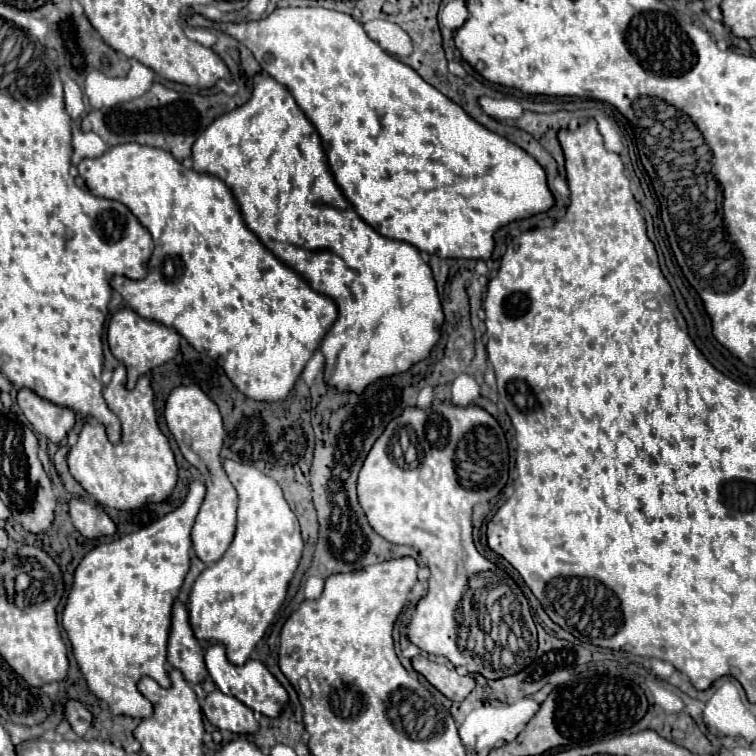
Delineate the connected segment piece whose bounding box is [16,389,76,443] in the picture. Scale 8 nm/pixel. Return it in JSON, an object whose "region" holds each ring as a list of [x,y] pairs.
{"region":[[[18,389],[16,401],[18,401],[20,411],[30,421],[30,425],[54,443],[60,443],[66,437],[66,433],[74,427],[76,419],[74,419],[72,409],[54,405],[54,403],[38,397],[30,389]]]}

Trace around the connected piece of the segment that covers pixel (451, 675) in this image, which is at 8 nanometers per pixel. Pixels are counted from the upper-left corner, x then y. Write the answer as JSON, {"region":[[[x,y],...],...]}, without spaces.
{"region":[[[416,655],[412,659],[412,667],[428,679],[430,685],[434,685],[442,695],[446,695],[452,701],[462,701],[466,695],[474,689],[472,677],[462,677],[454,669],[448,669],[446,665],[440,665],[432,661],[428,655]]]}

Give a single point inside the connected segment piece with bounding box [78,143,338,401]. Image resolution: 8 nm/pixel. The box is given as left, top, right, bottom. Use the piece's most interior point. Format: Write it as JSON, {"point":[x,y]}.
{"point":[209,277]}

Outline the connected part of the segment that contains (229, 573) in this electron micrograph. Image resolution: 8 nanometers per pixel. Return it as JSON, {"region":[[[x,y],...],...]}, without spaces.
{"region":[[[230,459],[224,461],[224,471],[238,493],[236,535],[228,551],[224,553],[224,557],[212,563],[212,567],[206,567],[194,581],[192,593],[188,599],[188,615],[190,615],[190,625],[192,625],[196,639],[222,643],[226,647],[228,661],[234,665],[242,665],[248,661],[256,643],[264,637],[266,627],[272,623],[276,611],[280,609],[286,597],[288,583],[302,555],[302,535],[300,535],[300,525],[298,525],[296,515],[290,511],[288,503],[282,497],[278,483],[272,477],[264,475],[262,471],[250,465],[234,463]]]}

